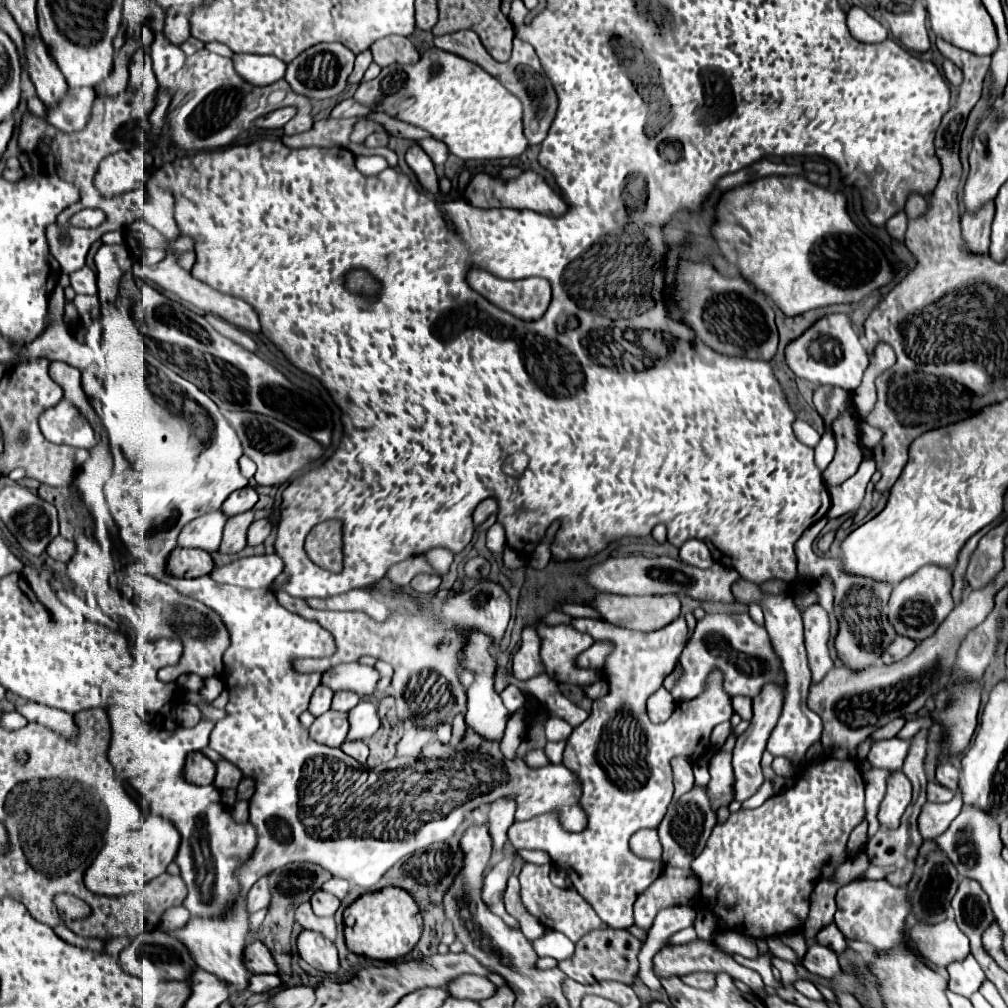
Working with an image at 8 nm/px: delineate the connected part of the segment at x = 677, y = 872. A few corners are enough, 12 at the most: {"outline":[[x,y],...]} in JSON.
{"outline":[[666,865],[634,903],[648,931],[660,909],[694,903],[694,873]]}

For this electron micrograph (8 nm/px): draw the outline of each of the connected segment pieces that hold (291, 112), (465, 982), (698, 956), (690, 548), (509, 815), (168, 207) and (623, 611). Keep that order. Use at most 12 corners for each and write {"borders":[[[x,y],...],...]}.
{"borders":[[[280,107],[254,125],[262,129],[284,127],[296,115],[296,107]],[[460,975],[446,985],[452,997],[482,1001],[496,987],[480,975]],[[714,941],[666,945],[656,975],[730,973],[762,995],[762,977],[722,953]],[[686,541],[679,548],[684,563],[708,569],[714,563],[706,543]],[[508,797],[488,807],[496,851],[502,851],[514,823],[516,801]],[[152,189],[142,219],[166,239],[180,235],[174,219],[174,199]],[[676,595],[620,597],[592,605],[604,621],[638,631],[680,615]]]}

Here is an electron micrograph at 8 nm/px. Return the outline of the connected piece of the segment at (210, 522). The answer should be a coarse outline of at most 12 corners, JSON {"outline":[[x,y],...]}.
{"outline":[[222,511],[192,519],[180,547],[218,551],[226,519]]}

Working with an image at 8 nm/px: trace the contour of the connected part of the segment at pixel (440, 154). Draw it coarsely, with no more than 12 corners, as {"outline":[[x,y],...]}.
{"outline":[[420,139],[418,145],[434,165],[444,165],[448,149],[438,139]]}

